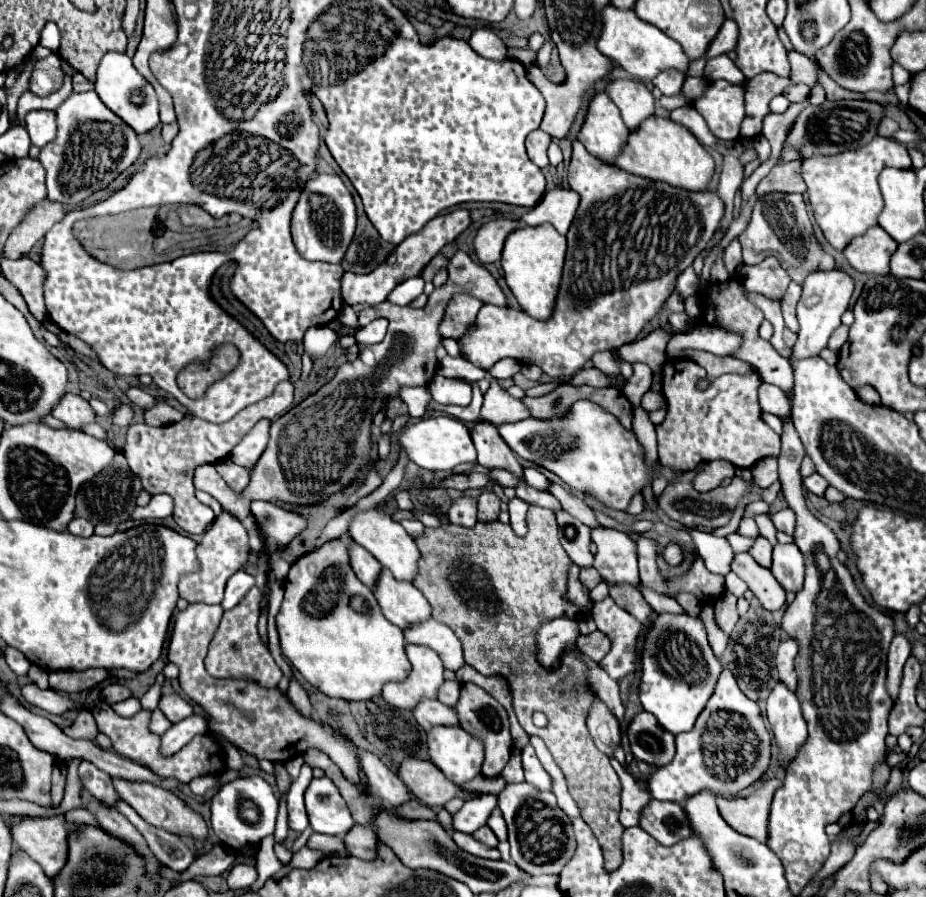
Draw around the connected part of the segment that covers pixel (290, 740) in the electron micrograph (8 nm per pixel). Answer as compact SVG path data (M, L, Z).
M190 604L186 610L178 612L174 620L174 630L168 646L168 660L180 670L182 690L208 712L208 724L212 732L226 736L236 748L270 762L286 762L288 758L304 754L308 748L318 748L326 752L350 782L360 780L360 764L356 750L346 744L340 732L328 732L320 722L300 716L286 696L278 688L266 690L256 682L236 680L236 678L214 678L204 668L204 658L212 636L220 624L222 610L208 604Z

